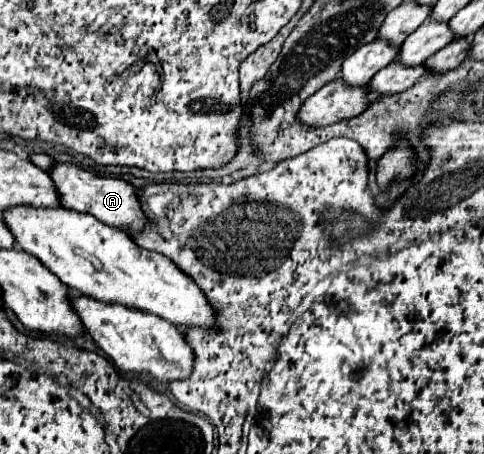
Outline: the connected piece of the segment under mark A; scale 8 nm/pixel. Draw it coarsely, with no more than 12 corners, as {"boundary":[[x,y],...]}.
{"boundary":[[68,162],[48,170],[60,206],[138,232],[136,188]]}

